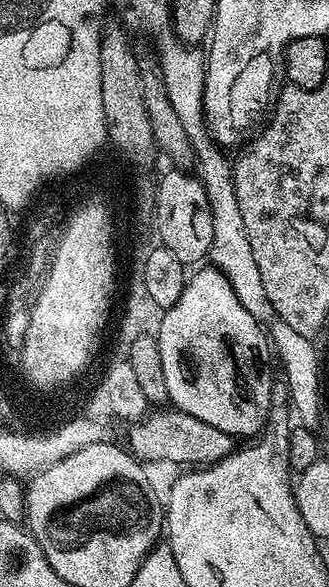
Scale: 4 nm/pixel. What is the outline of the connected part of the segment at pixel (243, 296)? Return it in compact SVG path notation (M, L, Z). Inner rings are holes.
M203 184L203 188L209 200L210 213L213 214L214 240L208 259L214 267L225 274L243 308L248 310L259 324L262 324L267 318L276 316L277 310L273 309L273 304L265 295L261 272L253 259L252 246L249 245L248 235L245 234L244 218L241 216L240 207L237 206L236 192L231 193L231 200L215 200L215 196L211 196L211 184Z

